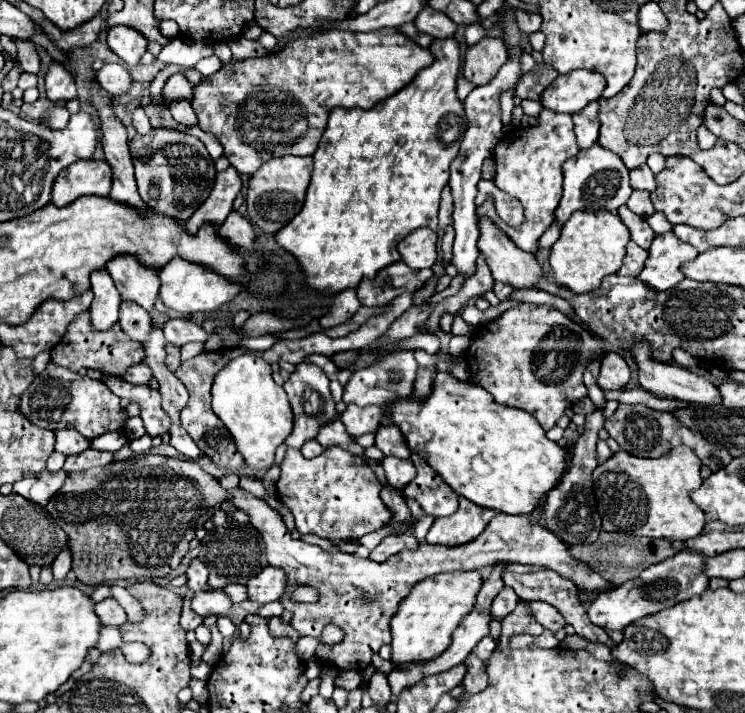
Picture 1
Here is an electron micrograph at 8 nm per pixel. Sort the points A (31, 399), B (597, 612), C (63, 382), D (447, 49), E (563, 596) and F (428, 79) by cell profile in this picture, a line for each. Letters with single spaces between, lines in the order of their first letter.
A C
B
D F
E

